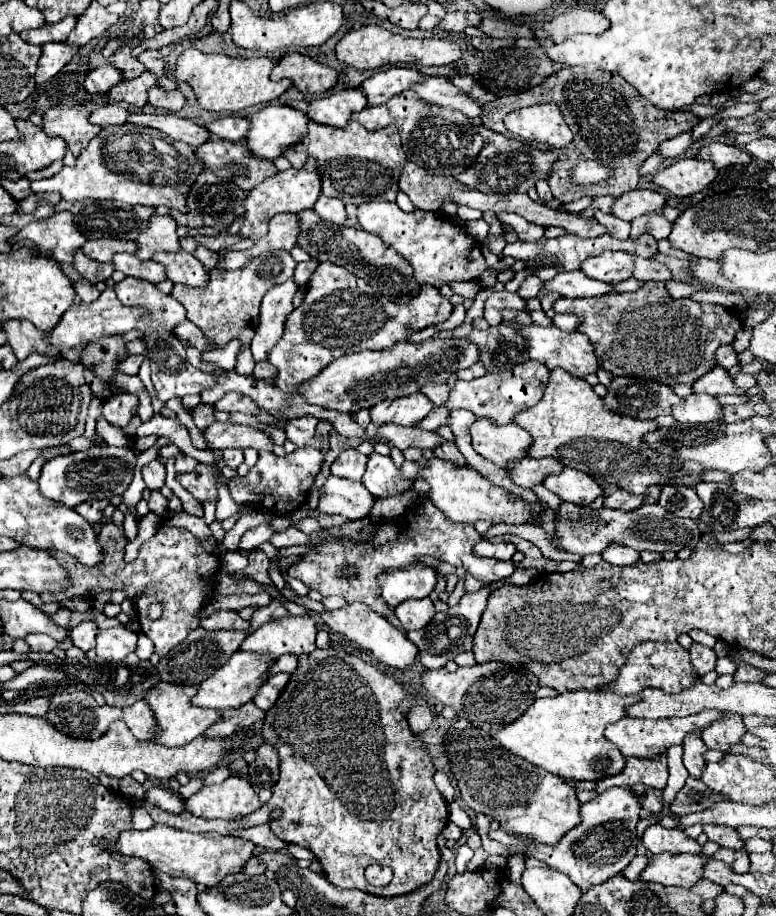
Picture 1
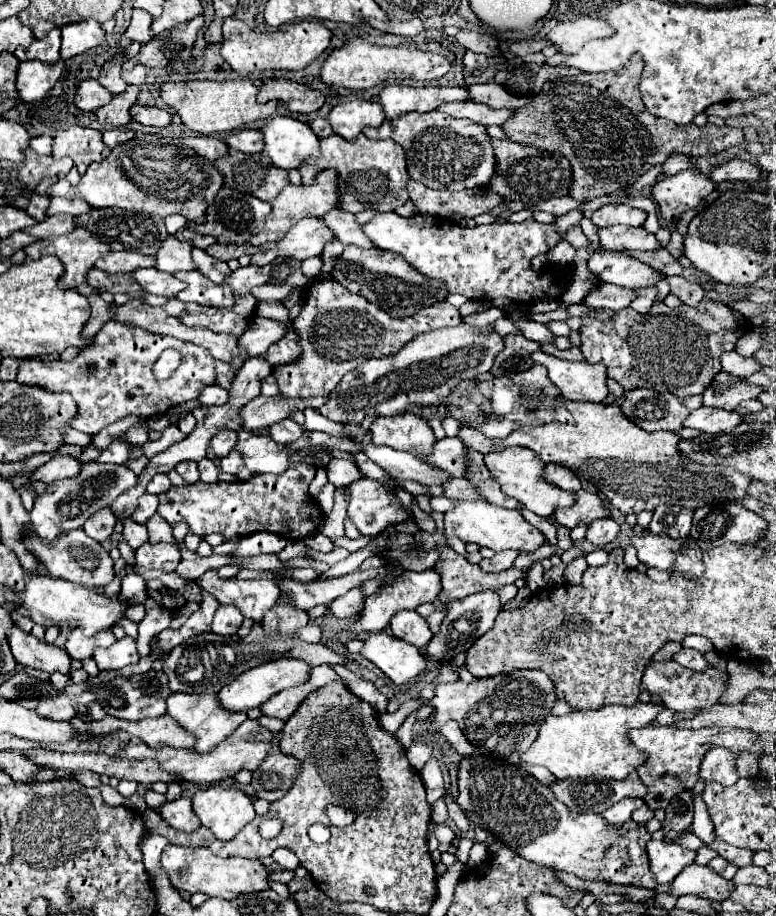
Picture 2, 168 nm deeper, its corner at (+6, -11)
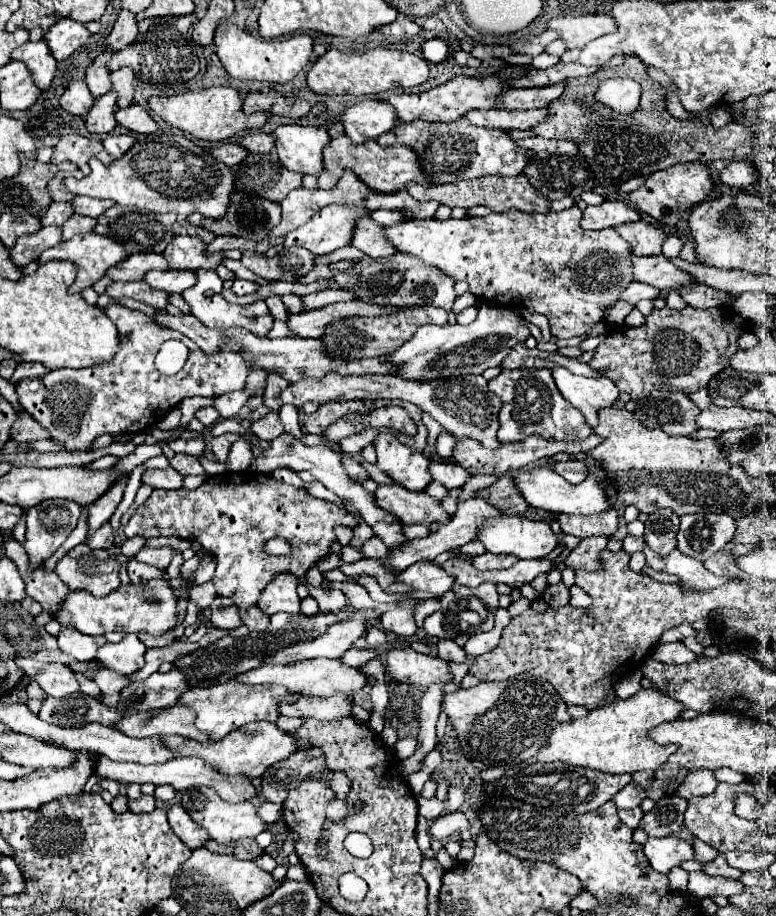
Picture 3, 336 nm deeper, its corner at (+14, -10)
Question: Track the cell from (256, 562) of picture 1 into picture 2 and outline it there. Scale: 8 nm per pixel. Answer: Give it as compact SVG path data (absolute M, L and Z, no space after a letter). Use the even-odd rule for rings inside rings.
M208 570L200 579L196 579L196 583L212 593L220 605L234 605L240 609L240 613L244 617L254 619L256 623L262 621L264 613L270 611L278 597L280 597L280 589L276 585L276 581L270 579L222 579L216 570Z

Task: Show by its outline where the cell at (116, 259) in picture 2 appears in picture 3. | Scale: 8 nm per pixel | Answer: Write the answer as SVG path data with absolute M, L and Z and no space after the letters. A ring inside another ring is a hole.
M140 252L140 254L132 254L130 258L126 258L126 262L120 262L118 266L114 266L114 270L110 270L110 278L112 280L144 280L146 272L150 270L168 270L168 262L162 254L156 252Z

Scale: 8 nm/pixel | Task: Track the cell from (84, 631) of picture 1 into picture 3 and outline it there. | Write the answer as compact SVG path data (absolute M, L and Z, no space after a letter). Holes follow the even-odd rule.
M62 626L60 634L58 634L58 648L78 660L94 660L96 650L106 642L104 636L98 638L90 638L78 630L74 630L72 626Z

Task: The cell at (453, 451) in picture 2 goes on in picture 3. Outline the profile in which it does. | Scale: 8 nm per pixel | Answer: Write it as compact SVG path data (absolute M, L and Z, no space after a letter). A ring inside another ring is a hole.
M590 434L586 440L574 440L574 442L546 442L544 438L538 438L536 436L536 438L526 438L526 442L518 442L514 446L502 444L498 450L486 450L484 446L478 446L478 442L474 442L472 438L470 440L462 438L462 440L456 442L456 450L454 450L454 456L452 458L458 464L462 464L466 470L470 470L472 476L476 476L476 474L498 474L498 476L504 476L512 468L526 466L526 464L530 464L534 460L550 458L550 456L554 456L558 452L568 452L568 454L574 454L574 456L584 454L584 452L596 448L600 442L602 442L602 438L596 436L596 434Z

